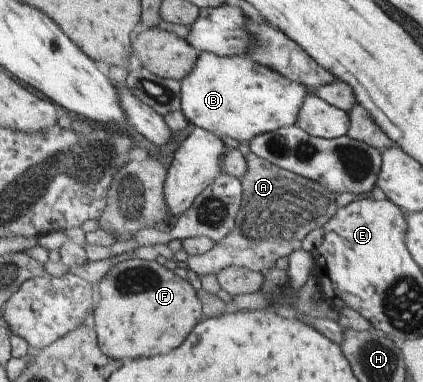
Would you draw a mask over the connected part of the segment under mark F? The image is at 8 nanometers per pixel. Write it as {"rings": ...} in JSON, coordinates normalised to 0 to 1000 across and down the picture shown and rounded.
{"rings":[[[310,675],[279,686],[234,733],[227,751],[227,877],[239,914],[262,935],[329,940],[404,924],[433,903],[461,846],[485,835],[466,759],[456,757],[442,730],[426,728],[369,681]]]}

